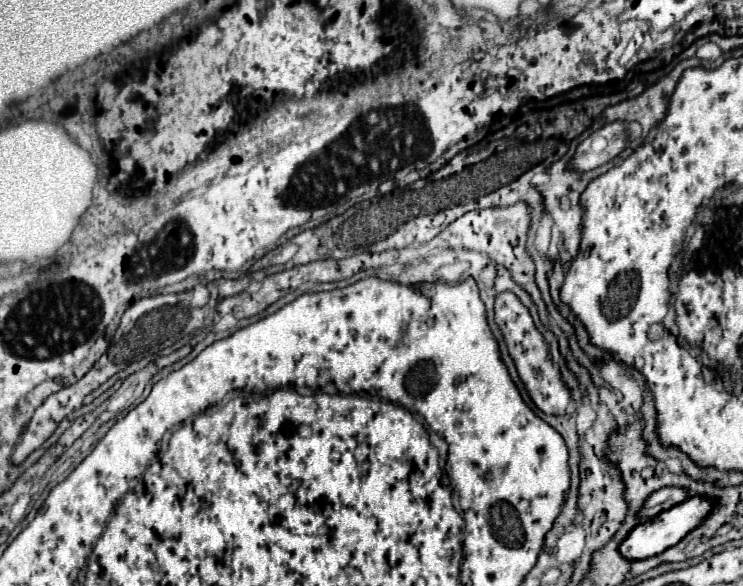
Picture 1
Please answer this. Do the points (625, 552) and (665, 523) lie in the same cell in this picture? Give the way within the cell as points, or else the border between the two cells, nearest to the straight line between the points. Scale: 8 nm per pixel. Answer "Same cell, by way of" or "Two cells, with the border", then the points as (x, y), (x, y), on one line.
Same cell, by way of (627, 554)

